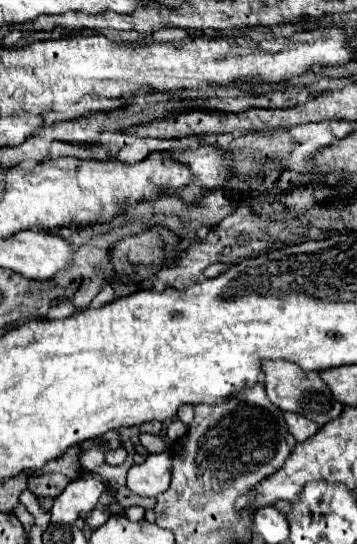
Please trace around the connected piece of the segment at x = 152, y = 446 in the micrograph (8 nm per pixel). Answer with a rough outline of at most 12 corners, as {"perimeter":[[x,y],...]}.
{"perimeter":[[142,433],[142,446],[152,452],[167,450],[165,435]]}

